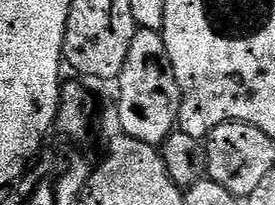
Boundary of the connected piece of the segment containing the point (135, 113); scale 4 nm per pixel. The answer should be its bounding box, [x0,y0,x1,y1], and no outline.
[118,29,180,147]

